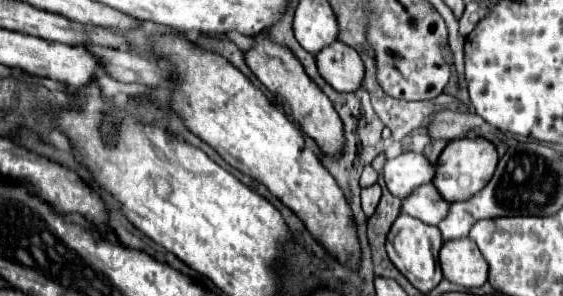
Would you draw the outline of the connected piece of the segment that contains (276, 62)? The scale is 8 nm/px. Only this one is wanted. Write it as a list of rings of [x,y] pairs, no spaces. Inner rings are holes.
[[[253,36],[253,46],[245,52],[245,62],[251,68],[251,72],[259,78],[259,82],[277,98],[277,102],[283,106],[287,114],[291,114],[303,128],[303,132],[315,140],[323,152],[341,152],[343,148],[343,124],[337,116],[331,100],[325,96],[325,92],[307,76],[299,60],[295,60],[295,54],[291,48],[281,46],[273,42],[267,36]]]

